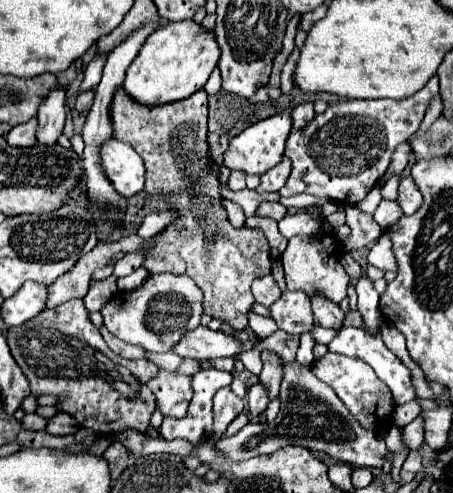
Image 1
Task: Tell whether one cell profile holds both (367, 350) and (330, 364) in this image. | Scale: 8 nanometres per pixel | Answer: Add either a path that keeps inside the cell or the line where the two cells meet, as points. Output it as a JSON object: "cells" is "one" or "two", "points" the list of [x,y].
{"cells":"two","points":[[328,352],[340,353],[347,357],[366,361],[375,370],[377,377],[389,386],[394,402],[397,405]]}

